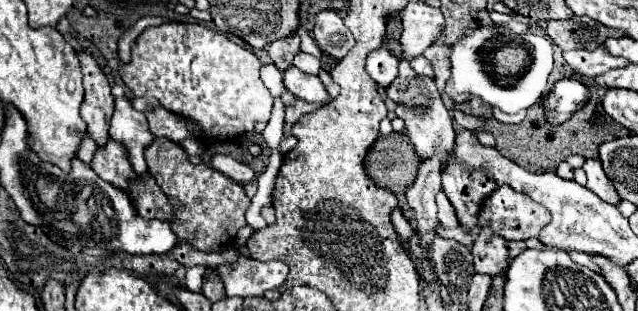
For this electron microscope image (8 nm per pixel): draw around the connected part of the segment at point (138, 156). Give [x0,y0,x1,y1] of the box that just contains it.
[110,97,152,175]

